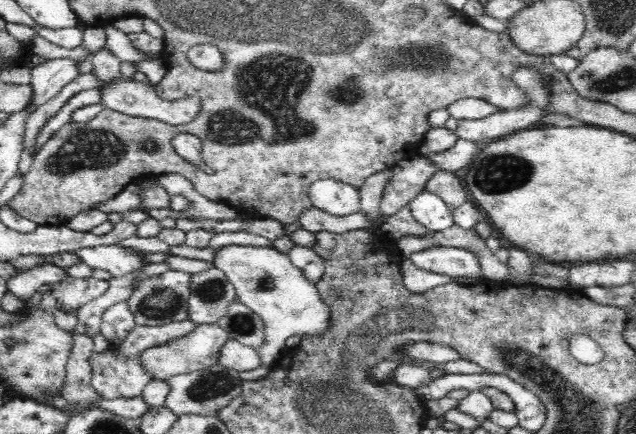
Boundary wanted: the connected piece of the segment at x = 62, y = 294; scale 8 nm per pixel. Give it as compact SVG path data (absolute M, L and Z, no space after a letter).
M69 276L60 284L54 284L51 291L58 303L78 309L85 303L103 295L103 292L107 291L108 285L108 281L95 279L93 276L87 279Z

